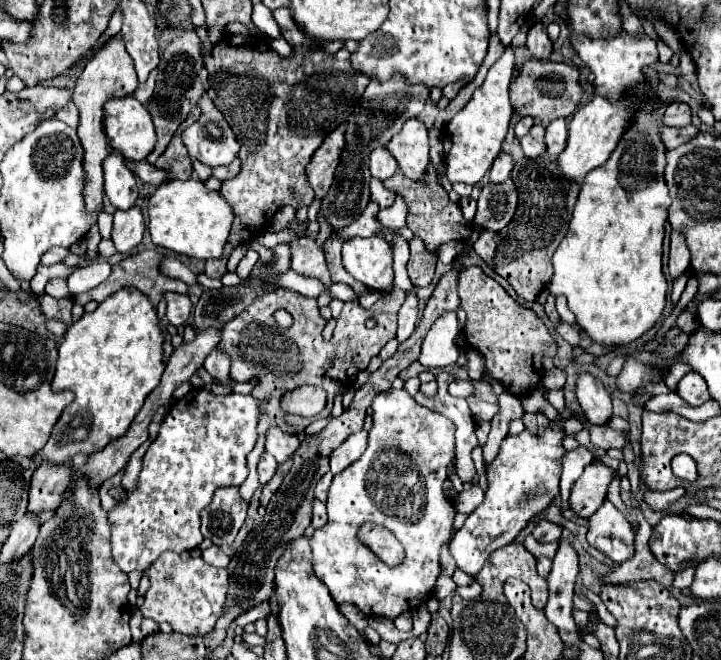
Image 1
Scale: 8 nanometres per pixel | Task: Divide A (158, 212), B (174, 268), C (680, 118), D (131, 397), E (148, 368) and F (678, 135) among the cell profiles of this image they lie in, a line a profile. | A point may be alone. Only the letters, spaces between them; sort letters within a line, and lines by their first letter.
A
B
C
D E
F

